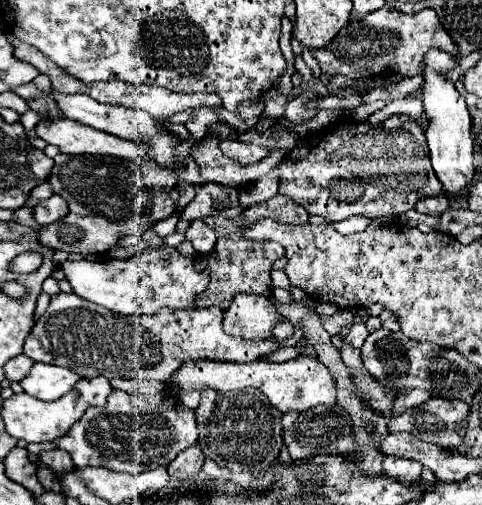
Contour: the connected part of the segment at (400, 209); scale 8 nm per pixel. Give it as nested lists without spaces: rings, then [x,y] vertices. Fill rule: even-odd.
[[[387,119],[379,125],[369,125],[369,131],[363,131],[359,123],[347,121],[347,127],[325,131],[331,133],[331,141],[315,139],[315,145],[295,147],[289,153],[291,161],[281,167],[279,193],[303,205],[311,215],[323,215],[331,223],[353,215],[367,219],[403,215],[413,209],[417,199],[441,193],[429,161],[425,131],[417,121]],[[397,161],[403,161],[401,175],[389,173],[393,171],[389,165],[393,167]]]

